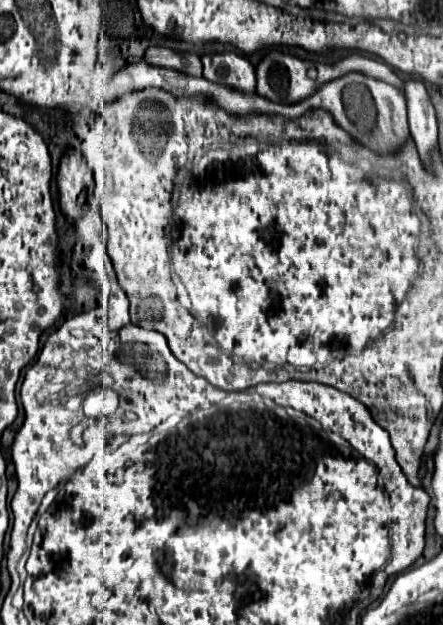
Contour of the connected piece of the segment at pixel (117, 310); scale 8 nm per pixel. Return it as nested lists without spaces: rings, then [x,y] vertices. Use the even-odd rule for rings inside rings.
[[[114,282],[112,296],[110,296],[110,328],[118,330],[118,328],[122,328],[126,324],[130,324],[128,298],[126,298],[124,290]]]

